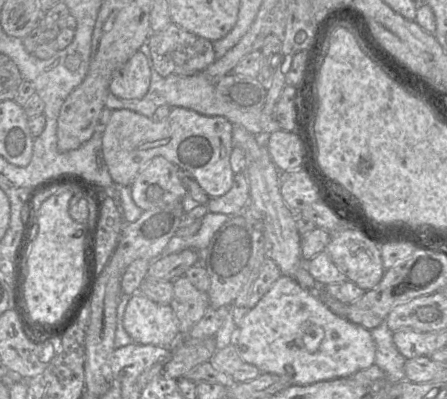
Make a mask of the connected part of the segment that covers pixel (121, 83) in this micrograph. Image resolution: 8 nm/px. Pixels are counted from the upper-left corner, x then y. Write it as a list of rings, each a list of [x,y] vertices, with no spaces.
[[[136,52],[113,76],[109,91],[122,99],[139,99],[146,95],[152,75],[150,58]]]

